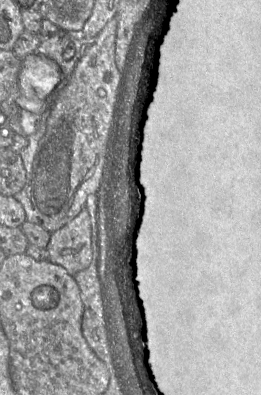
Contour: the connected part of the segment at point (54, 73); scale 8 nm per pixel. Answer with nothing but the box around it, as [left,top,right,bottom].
[19,54,62,101]

